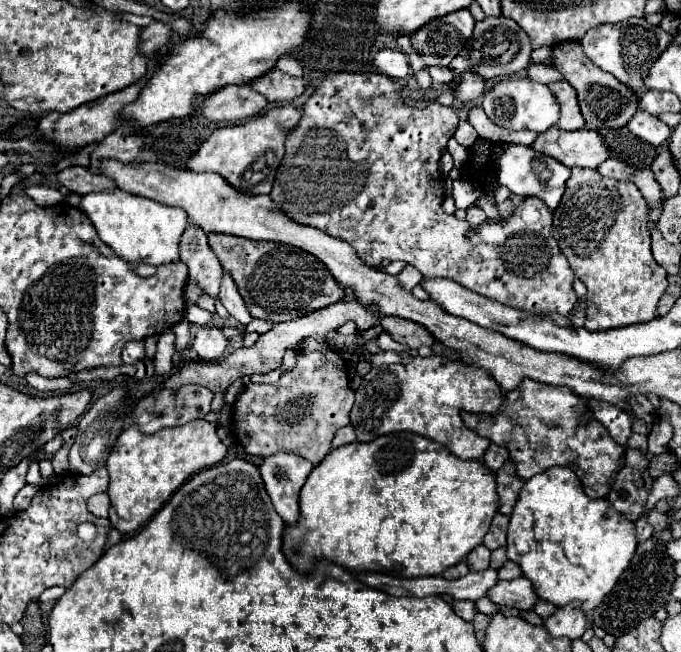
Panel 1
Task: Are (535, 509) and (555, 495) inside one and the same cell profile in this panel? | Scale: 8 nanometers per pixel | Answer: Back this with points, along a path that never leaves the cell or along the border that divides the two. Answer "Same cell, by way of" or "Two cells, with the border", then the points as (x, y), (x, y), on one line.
Same cell, by way of (542, 498)

